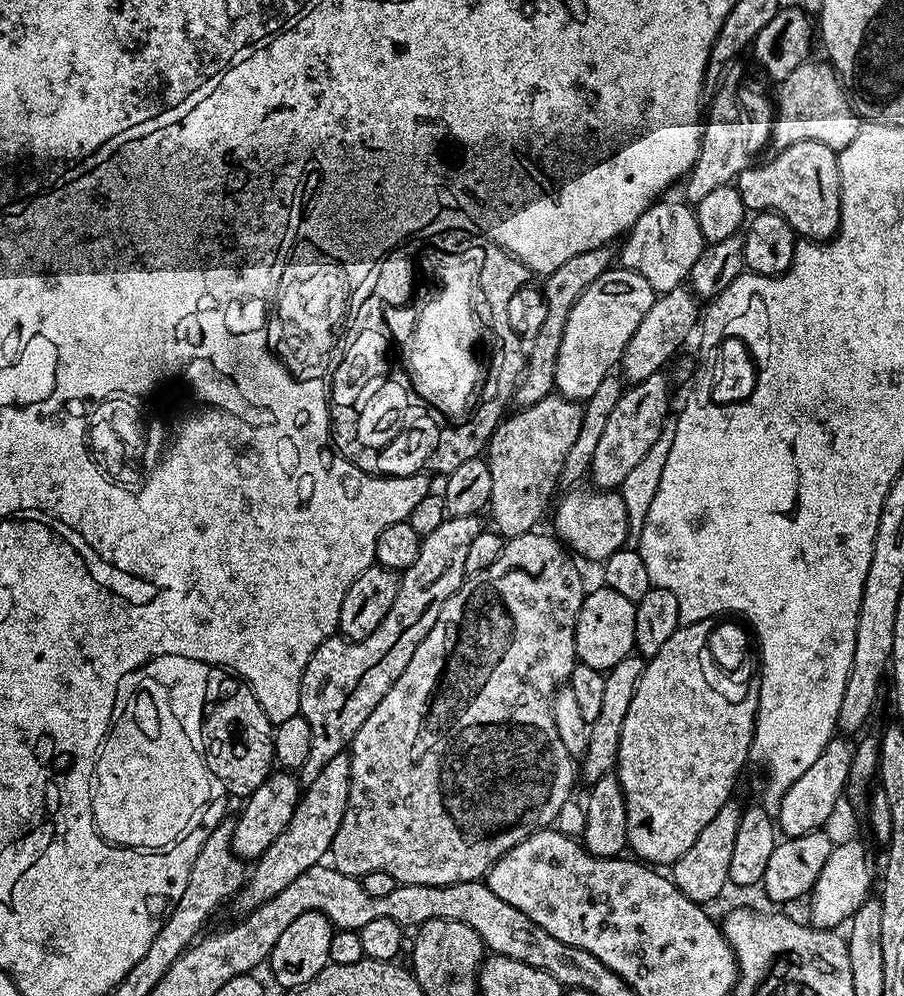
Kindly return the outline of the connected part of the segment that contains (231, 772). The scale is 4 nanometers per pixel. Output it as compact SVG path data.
M219 666L213 667L206 682L204 699L204 760L213 777L232 796L246 798L266 778L274 768L272 754L272 733L274 725L262 710L260 700L239 676Z

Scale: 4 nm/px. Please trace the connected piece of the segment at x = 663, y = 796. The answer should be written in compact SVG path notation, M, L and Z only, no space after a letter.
M701 620L693 624L685 624L680 627L666 641L666 646L658 650L645 663L644 673L638 682L638 690L634 690L634 699L630 701L630 710L626 710L626 722L622 722L622 738L618 742L618 758L614 774L622 782L622 790L626 798L626 822L628 823L628 848L633 857L647 862L652 866L671 866L676 863L690 846L694 846L694 838L702 834L702 829L722 806L733 799L732 787L744 768L744 763L749 763L752 751L752 731L756 729L756 716L744 716L744 708L720 708L720 700L712 700L712 692L704 692L704 676L696 676L696 644L705 644L707 625Z

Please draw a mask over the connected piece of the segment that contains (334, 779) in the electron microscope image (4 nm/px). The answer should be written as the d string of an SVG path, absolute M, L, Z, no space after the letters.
M347 751L339 752L326 766L322 766L322 774L314 778L303 789L298 806L290 818L288 828L270 842L270 846L255 861L253 870L246 883L235 897L234 904L241 908L241 913L253 912L260 904L264 904L274 894L286 890L298 874L310 870L321 863L329 855L334 834L338 834L338 826L342 826L342 818L346 814L346 806L350 798L350 755Z

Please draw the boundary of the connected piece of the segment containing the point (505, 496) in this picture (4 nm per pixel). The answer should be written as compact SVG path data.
M553 394L542 398L542 402L534 402L534 406L513 411L500 421L488 439L486 459L490 466L488 508L496 523L493 524L495 531L501 536L521 536L539 525L536 523L543 518L548 503L550 508L557 495L562 466L566 454L570 454L570 446L578 439L583 413L583 407L577 401Z

